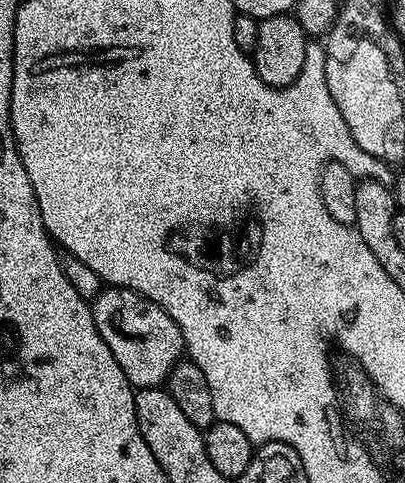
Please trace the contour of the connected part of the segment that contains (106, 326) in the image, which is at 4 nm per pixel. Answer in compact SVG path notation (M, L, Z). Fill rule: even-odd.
M112 286L102 287L99 295L91 301L91 307L93 321L103 342L111 346L115 362L123 366L123 374L127 374L134 389L162 387L169 379L169 371L182 363L187 352L183 334L179 326L175 326L171 314L129 288Z

